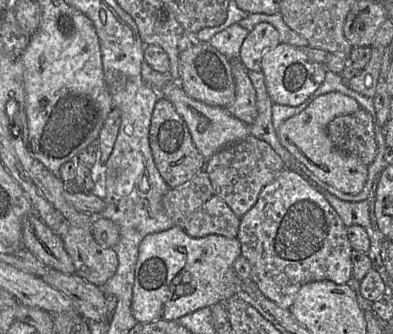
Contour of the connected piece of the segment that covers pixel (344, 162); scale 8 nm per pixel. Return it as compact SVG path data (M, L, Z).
M329 92L315 98L302 112L285 120L276 131L284 148L321 182L347 194L362 191L368 175L368 166L353 155L338 150L327 134L327 125L335 117L348 115L361 106L352 97L340 92Z

